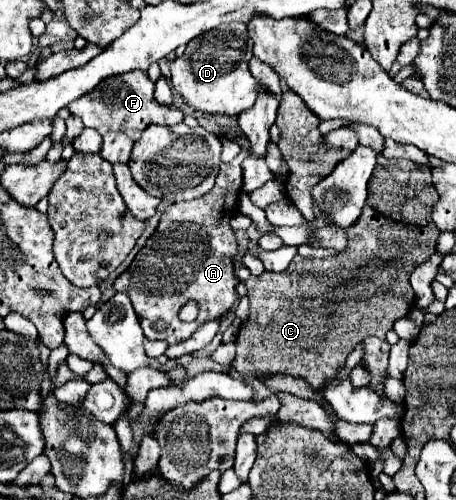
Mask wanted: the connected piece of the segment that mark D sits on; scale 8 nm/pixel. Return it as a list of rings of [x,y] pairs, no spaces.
[[[222,25],[196,37],[186,45],[182,57],[172,61],[172,87],[180,97],[196,111],[238,115],[250,109],[256,101],[256,79],[248,71],[252,57],[252,39],[248,37],[246,25]]]

